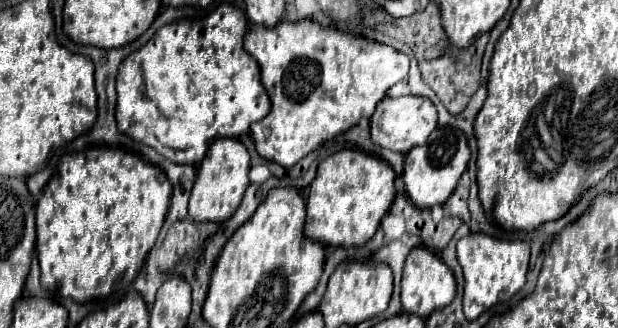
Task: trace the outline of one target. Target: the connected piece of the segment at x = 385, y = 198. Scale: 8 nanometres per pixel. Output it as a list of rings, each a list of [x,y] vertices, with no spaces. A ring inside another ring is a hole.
[[[340,150],[320,162],[318,174],[308,188],[306,200],[306,238],[322,242],[324,246],[358,248],[364,246],[380,226],[382,216],[388,212],[396,188],[396,174],[392,166],[362,150]]]

